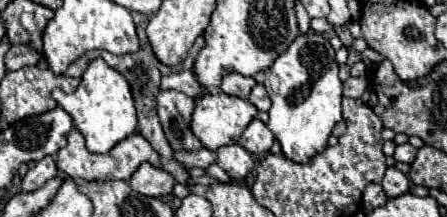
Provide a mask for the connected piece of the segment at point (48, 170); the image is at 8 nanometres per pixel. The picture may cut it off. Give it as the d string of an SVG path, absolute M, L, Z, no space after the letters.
M44 157L44 159L36 161L36 165L24 175L24 179L22 179L22 191L26 191L26 193L36 191L36 189L40 189L48 179L52 179L54 175L58 175L54 157Z

